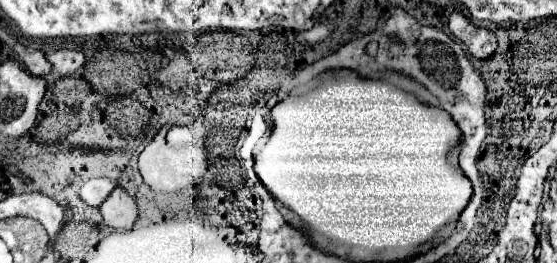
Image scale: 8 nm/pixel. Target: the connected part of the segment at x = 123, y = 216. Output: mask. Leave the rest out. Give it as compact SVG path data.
M119 186L107 196L107 200L99 206L99 210L103 214L105 224L117 230L131 230L139 214L137 202Z

